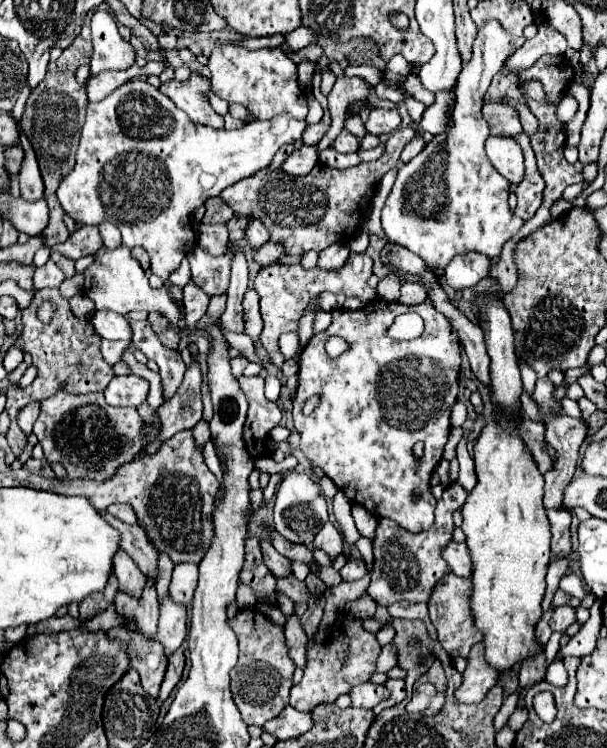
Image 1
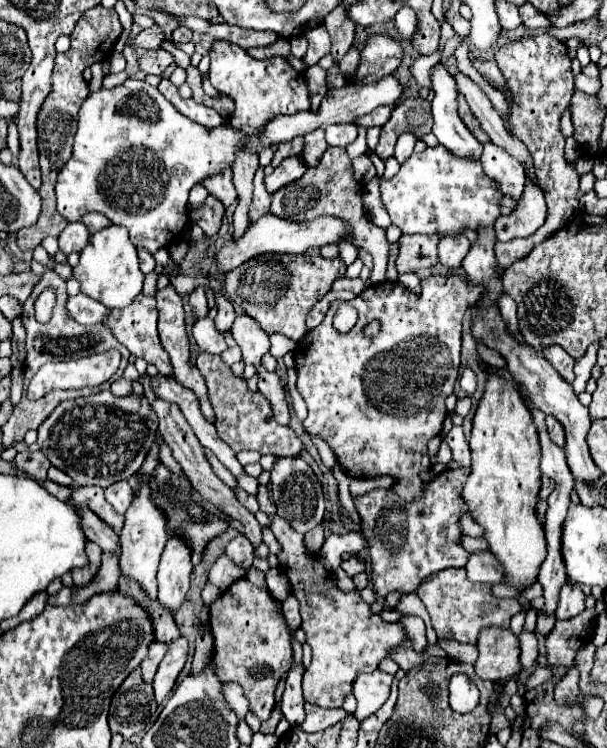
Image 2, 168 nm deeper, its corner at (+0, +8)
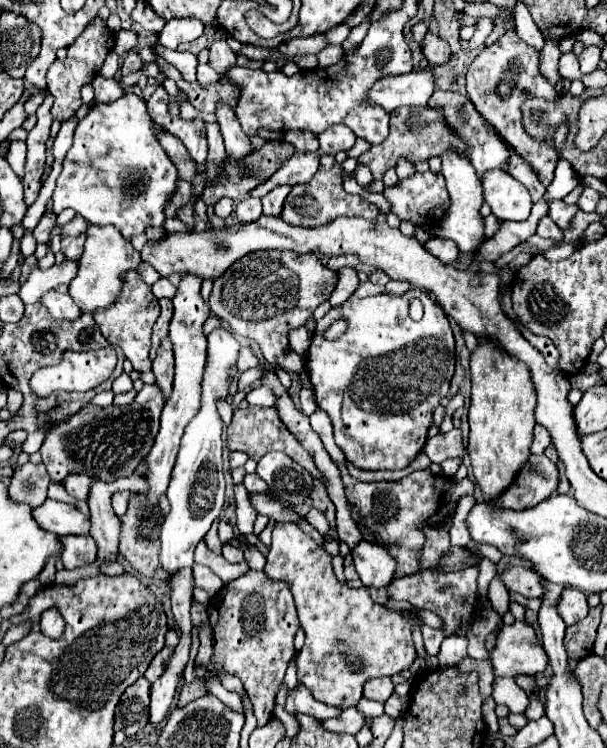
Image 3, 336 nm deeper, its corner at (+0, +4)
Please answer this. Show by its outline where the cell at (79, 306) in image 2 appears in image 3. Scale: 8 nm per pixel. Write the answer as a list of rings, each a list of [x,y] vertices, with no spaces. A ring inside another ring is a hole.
[[[48,291],[42,299],[40,299],[46,309],[50,311],[50,315],[54,319],[64,319],[64,321],[76,321],[76,317],[80,317],[80,307],[72,301],[72,297],[68,297],[66,293],[56,293],[56,291]]]

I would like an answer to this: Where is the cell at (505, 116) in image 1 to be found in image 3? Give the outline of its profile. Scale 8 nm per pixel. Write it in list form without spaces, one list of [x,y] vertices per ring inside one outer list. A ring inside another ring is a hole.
[[[424,105],[424,109],[396,109],[396,113],[390,113],[390,135],[380,145],[372,145],[364,155],[358,157],[358,163],[364,163],[370,167],[374,179],[382,179],[386,169],[396,165],[398,157],[408,157],[412,163],[420,159],[441,157],[444,151],[454,149],[463,152],[466,149],[464,141],[448,125],[444,125],[444,117],[440,117],[440,109],[432,109]]]

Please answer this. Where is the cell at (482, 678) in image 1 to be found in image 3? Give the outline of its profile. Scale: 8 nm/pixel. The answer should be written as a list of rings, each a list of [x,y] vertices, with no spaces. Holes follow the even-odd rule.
[[[524,621],[500,627],[494,649],[490,651],[490,661],[496,677],[536,675],[548,665],[536,631]]]

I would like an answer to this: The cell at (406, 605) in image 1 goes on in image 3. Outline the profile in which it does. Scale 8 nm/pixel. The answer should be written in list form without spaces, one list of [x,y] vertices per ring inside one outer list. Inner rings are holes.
[[[422,623],[422,633],[424,633],[424,647],[426,647],[428,655],[436,655],[440,649],[440,643],[444,639],[444,633],[440,629],[428,627],[426,623]]]

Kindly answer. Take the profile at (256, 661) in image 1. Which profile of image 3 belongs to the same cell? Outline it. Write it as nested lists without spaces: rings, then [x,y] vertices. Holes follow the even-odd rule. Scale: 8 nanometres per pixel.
[[[248,571],[218,591],[208,605],[208,619],[214,633],[212,663],[220,665],[224,673],[242,679],[258,727],[264,727],[272,719],[278,685],[284,679],[290,659],[296,655],[294,635],[300,625],[288,585],[272,581],[264,571]]]

